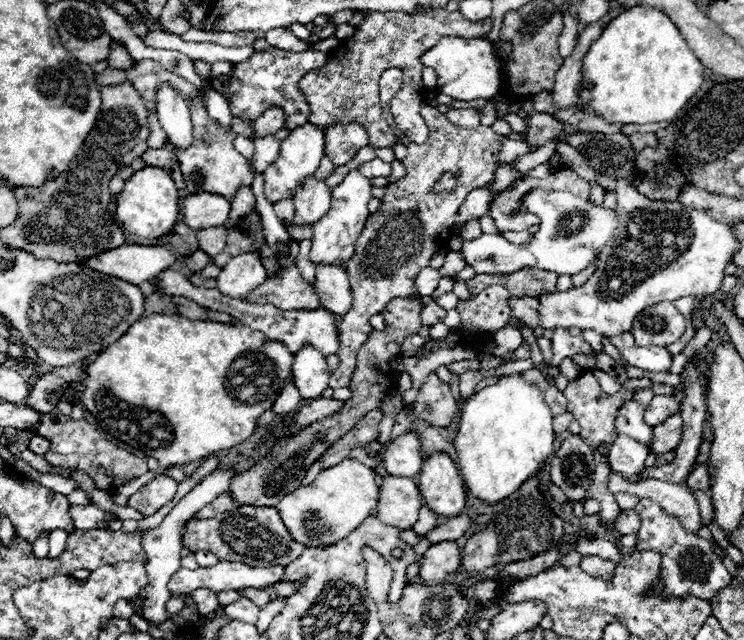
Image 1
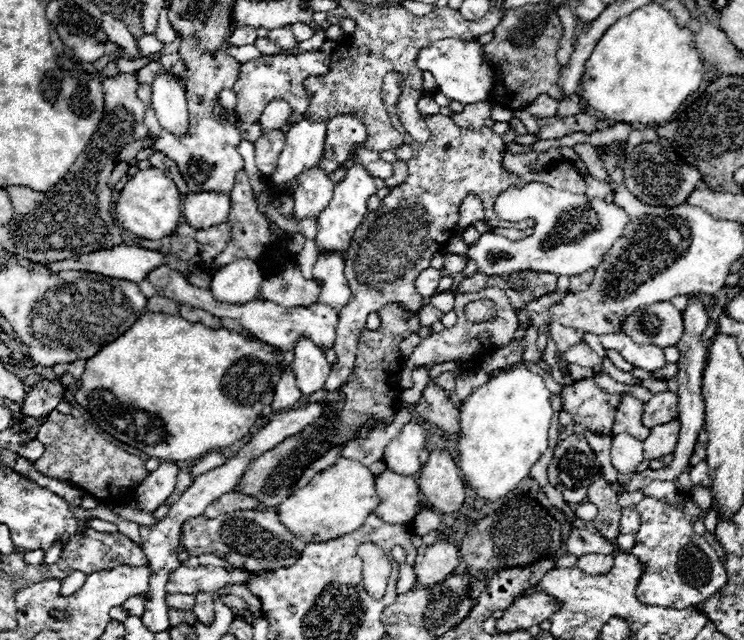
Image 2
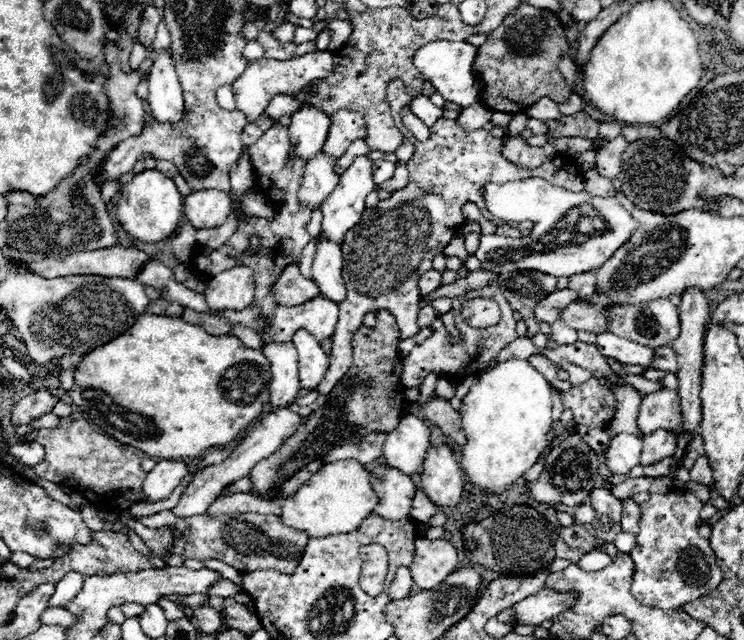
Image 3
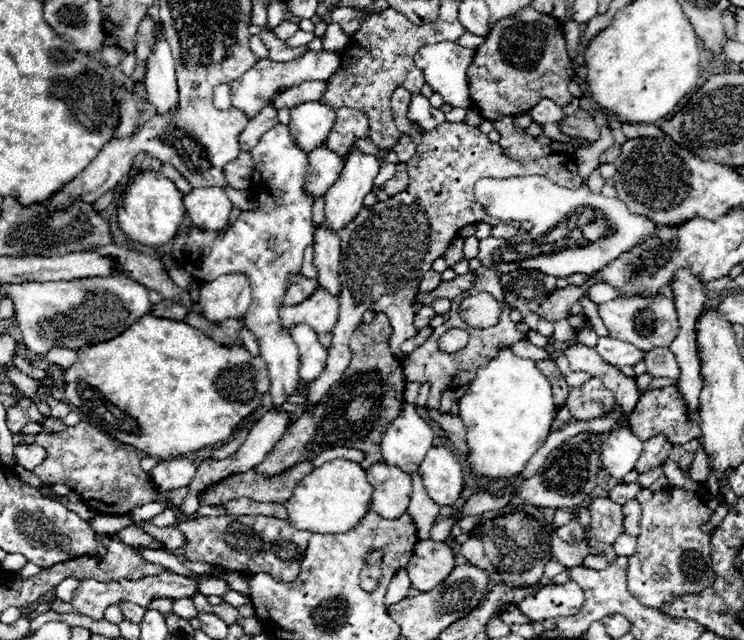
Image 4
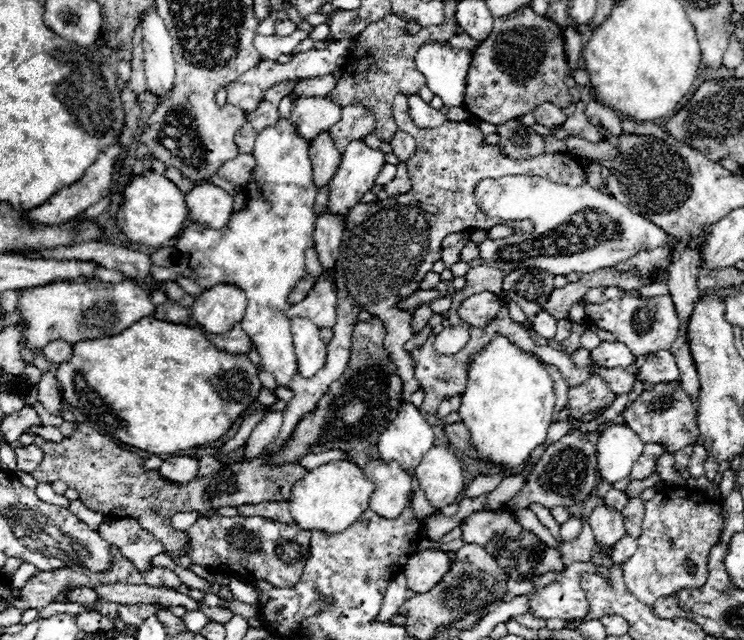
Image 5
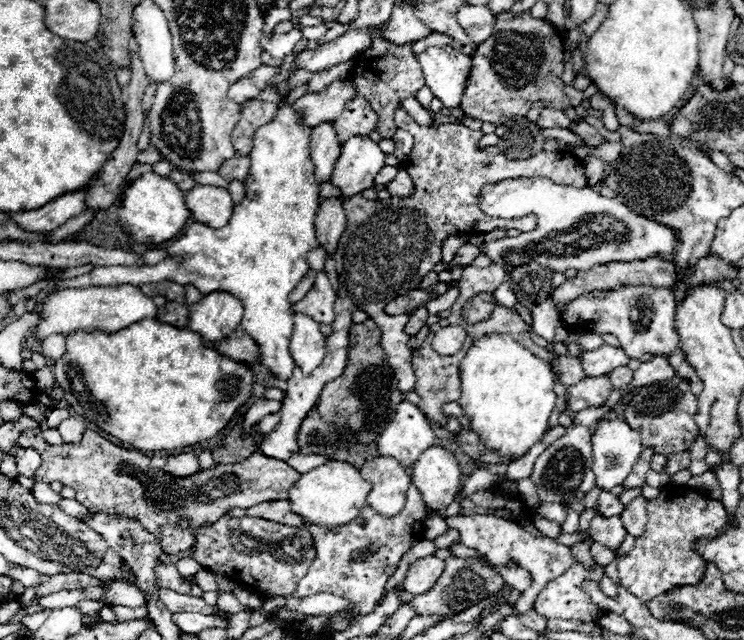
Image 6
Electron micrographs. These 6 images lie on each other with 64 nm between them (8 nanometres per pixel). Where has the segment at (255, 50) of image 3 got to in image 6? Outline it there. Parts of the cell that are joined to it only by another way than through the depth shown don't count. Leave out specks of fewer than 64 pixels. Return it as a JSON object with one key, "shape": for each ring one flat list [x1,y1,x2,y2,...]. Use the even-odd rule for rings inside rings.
{"shape":[[298,28,290,30,288,34,268,34,267,36,262,36,260,38,260,46,264,52,268,52,271,56,275,58,284,58,292,52,294,44,302,40,302,32]]}

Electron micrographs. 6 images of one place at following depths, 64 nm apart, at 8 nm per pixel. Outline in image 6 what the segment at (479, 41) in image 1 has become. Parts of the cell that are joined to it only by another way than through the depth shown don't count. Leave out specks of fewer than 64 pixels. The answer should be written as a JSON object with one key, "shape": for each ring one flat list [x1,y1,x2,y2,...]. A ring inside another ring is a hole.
{"shape":[[428,46,416,58,432,94,446,108,460,106,472,58,450,46]]}

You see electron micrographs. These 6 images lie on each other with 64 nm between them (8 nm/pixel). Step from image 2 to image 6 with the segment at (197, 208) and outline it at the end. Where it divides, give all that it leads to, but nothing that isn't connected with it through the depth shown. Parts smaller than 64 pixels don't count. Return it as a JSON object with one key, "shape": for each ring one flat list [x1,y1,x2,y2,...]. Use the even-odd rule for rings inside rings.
{"shape":[[194,186,186,194,186,206,192,212,192,218,210,228,222,228,228,224,234,202,228,190,218,186]]}

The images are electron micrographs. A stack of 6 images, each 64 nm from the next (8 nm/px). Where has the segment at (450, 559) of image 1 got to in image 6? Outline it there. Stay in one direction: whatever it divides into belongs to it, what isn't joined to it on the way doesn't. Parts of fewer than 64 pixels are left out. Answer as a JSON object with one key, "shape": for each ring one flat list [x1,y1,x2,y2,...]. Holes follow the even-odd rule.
{"shape":[[434,554,414,560,408,568,408,574,404,580,404,590,412,592,414,596,428,592,438,582,438,578,442,576,444,566,446,566,444,560,436,558]]}

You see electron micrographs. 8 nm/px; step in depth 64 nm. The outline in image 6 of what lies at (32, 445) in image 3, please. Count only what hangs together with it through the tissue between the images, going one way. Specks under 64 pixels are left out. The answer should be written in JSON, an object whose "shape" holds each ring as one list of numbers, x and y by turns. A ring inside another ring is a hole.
{"shape":[[16,448,14,458,18,464,18,474,24,474,28,478,32,478,38,466,42,464,42,458,34,448]]}

